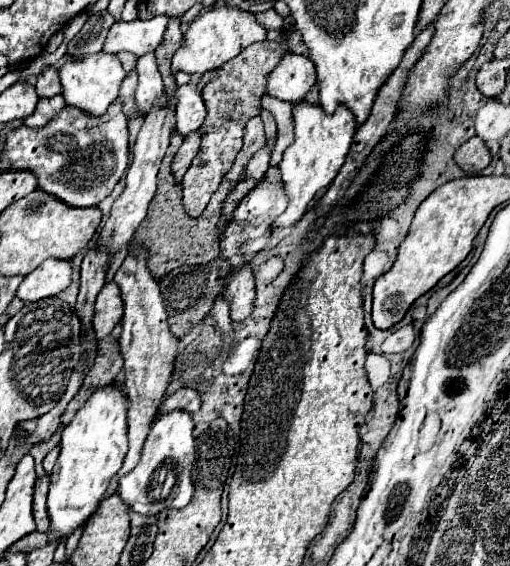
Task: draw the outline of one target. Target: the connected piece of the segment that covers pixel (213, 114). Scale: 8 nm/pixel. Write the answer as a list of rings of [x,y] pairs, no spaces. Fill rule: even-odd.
[[[288,29],[282,33],[286,33],[286,39],[282,39],[282,43],[274,43],[266,39],[262,43],[254,43],[246,47],[242,55],[234,57],[230,63],[224,63],[218,69],[218,75],[202,91],[202,99],[206,103],[206,113],[208,113],[206,121],[200,127],[202,143],[190,169],[182,179],[184,209],[190,217],[202,215],[212,193],[218,189],[220,179],[228,173],[242,147],[246,123],[252,117],[260,115],[262,97],[266,95],[266,75],[278,65],[278,59],[282,59],[286,51],[294,51],[296,55],[306,55],[306,47],[302,47],[302,35],[298,35],[296,29]]]

